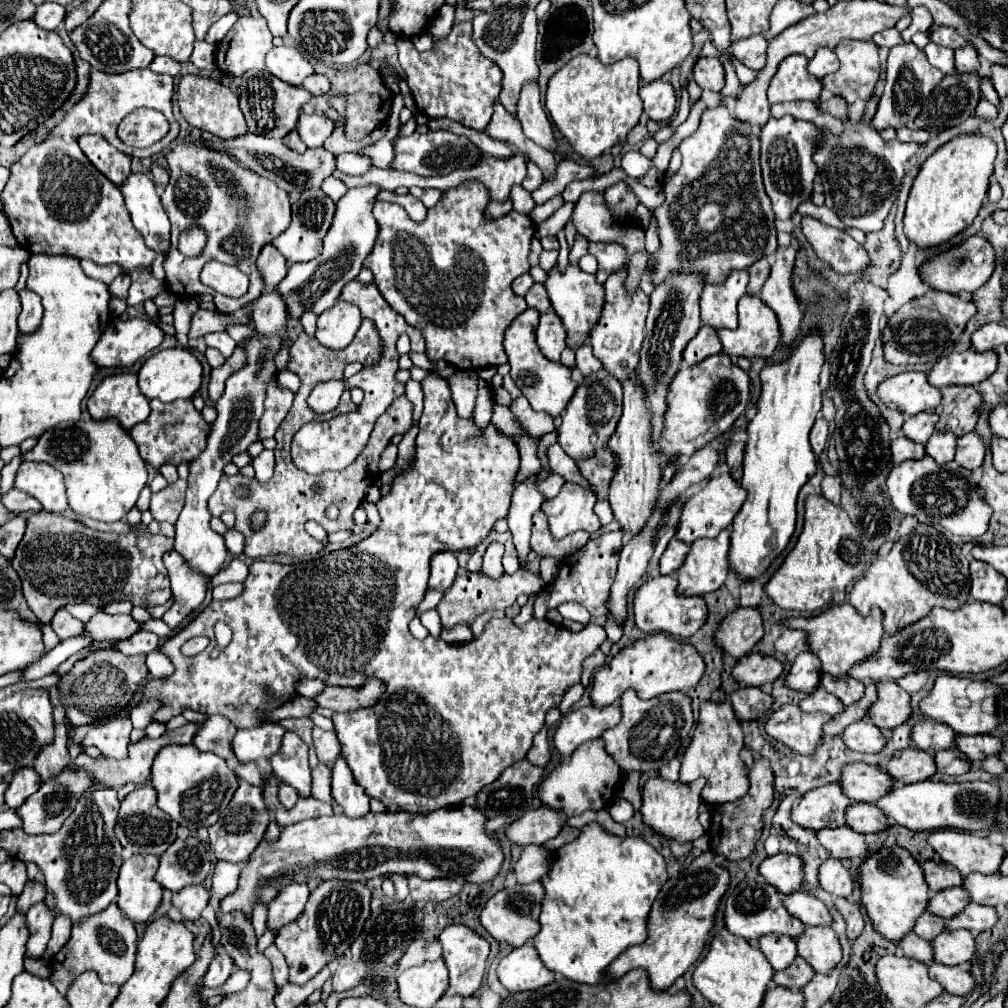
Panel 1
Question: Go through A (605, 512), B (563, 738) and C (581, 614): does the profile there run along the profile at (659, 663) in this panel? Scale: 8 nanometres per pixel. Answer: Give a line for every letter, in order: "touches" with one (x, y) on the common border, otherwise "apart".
A: apart
B: touches (603, 707)
C: apart

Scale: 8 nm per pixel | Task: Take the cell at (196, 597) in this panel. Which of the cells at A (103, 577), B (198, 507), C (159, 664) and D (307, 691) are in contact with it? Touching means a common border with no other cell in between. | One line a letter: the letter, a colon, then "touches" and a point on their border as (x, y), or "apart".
A: touches (167, 572)
B: touches (190, 565)
C: apart
D: apart

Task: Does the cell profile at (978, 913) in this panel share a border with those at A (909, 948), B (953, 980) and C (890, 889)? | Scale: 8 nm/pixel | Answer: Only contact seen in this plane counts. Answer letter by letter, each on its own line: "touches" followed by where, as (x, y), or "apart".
A: apart
B: apart
C: apart

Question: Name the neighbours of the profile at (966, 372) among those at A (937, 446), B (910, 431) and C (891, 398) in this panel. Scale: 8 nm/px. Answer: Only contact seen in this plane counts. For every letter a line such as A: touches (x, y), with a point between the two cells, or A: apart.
A: apart
B: apart
C: touches (929, 382)

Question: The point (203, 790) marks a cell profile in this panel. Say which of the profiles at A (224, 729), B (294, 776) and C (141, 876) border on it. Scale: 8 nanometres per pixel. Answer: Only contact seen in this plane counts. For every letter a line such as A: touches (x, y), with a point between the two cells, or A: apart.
A: touches (209, 751)
B: apart
C: apart

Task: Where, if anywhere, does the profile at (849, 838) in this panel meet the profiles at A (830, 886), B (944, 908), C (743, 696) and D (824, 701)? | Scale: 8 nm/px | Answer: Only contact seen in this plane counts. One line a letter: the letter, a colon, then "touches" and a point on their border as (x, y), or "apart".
A: touches (837, 858)
B: apart
C: apart
D: apart

